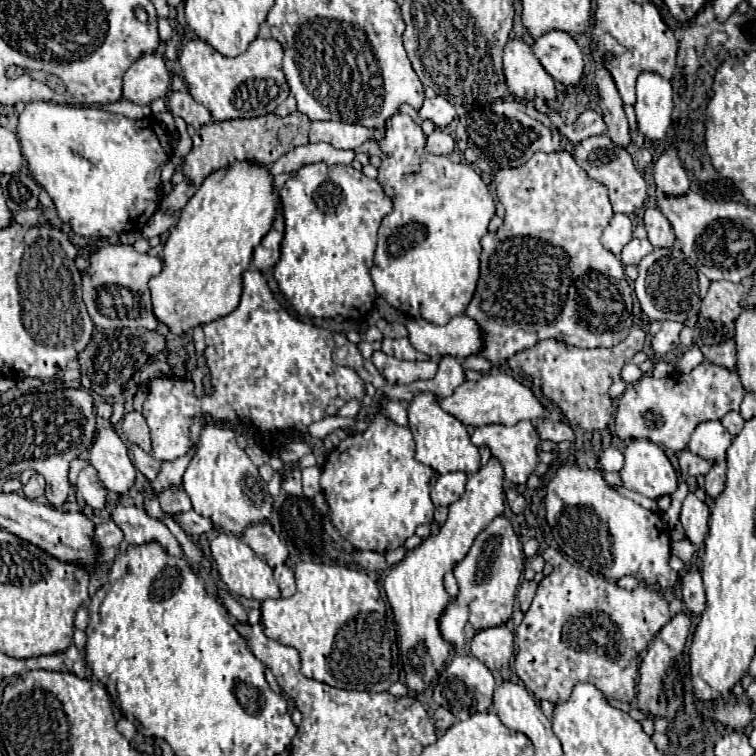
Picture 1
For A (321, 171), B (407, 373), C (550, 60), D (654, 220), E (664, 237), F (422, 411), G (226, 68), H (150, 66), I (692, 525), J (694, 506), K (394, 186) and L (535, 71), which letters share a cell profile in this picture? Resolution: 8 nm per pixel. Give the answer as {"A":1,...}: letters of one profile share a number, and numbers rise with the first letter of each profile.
{"A":1,"B":2,"C":3,"D":4,"E":4,"F":5,"G":6,"H":7,"I":8,"J":8,"K":9,"L":10}

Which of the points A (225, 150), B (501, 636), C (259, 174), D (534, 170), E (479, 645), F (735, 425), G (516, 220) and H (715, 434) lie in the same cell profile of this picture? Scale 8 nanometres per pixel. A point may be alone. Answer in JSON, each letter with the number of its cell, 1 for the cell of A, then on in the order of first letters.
{"A":1,"B":2,"C":3,"D":4,"E":2,"F":5,"G":4,"H":6}

